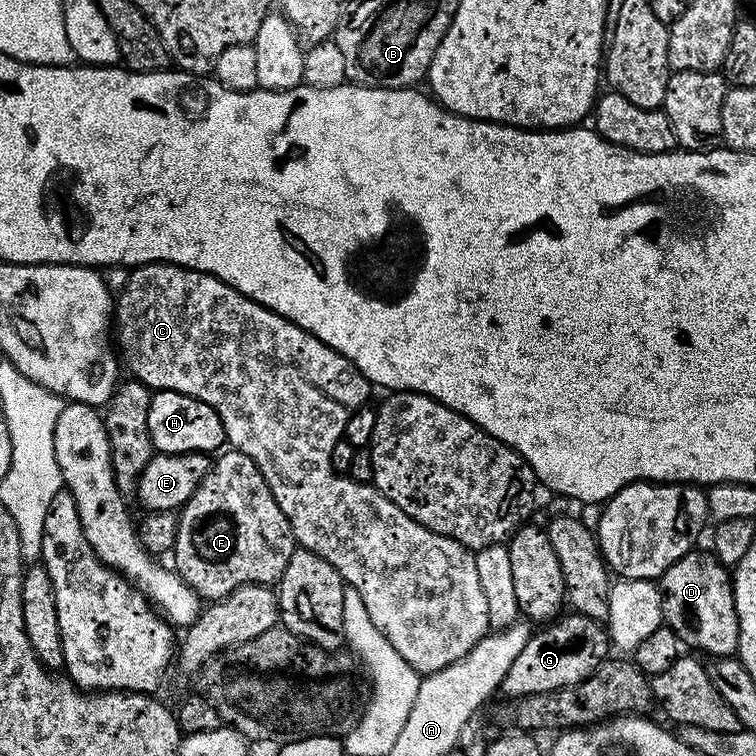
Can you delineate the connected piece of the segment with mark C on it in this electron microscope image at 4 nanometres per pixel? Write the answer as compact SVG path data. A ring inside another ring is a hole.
M157 262L155 264L142 264L133 267L128 272L128 281L124 287L119 289L118 295L114 300L114 344L118 349L119 359L129 368L131 375L135 379L143 382L147 388L153 390L167 390L186 394L198 398L202 402L209 404L222 418L224 427L224 439L235 451L246 454L258 466L262 478L266 478L266 486L270 486L270 494L274 494L274 502L278 502L278 510L286 514L286 518L292 527L292 536L296 539L297 545L314 554L318 558L326 558L334 570L344 580L347 587L358 590L358 595L362 597L362 602L366 605L366 611L370 614L370 622L386 634L390 646L410 662L414 671L427 674L437 672L454 662L458 662L478 642L483 636L489 635L490 629L486 618L486 597L482 595L482 585L478 582L478 570L474 566L475 555L469 549L463 548L458 542L446 538L442 534L434 534L426 530L410 514L398 510L390 498L386 498L372 484L360 484L347 474L335 472L332 468L332 451L344 434L344 427L354 410L358 410L363 404L369 403L368 391L370 385L368 379L358 371L358 369L345 358L338 354L326 342L322 342L312 332L302 330L297 324L291 324L286 318L282 318L277 312L271 312L266 306L254 302L249 296L243 296L238 290L234 290L226 282L222 282L218 277L211 276L205 272L194 272L190 268L183 268L177 264L165 264Z

